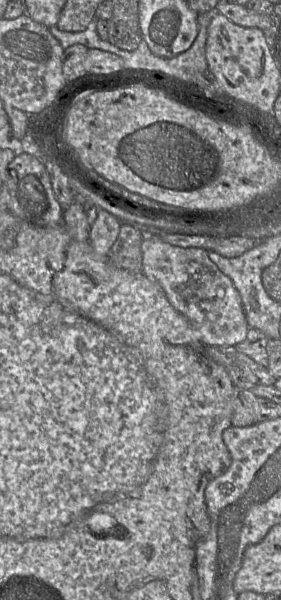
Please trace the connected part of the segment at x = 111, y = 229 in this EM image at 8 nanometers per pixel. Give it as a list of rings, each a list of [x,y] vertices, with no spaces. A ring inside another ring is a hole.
[[[99,209],[95,222],[90,226],[89,241],[94,250],[107,256],[116,241],[121,221],[105,209]]]

